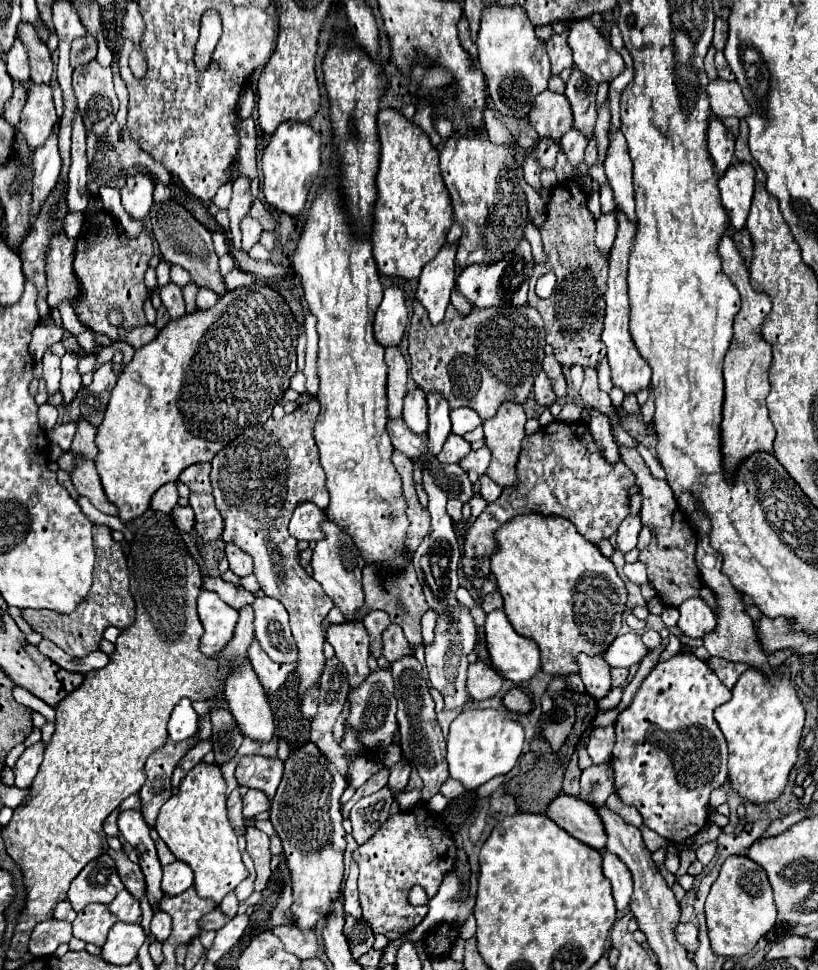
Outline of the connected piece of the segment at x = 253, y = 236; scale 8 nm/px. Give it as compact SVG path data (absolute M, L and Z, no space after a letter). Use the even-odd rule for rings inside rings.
M245 216L241 220L241 234L243 234L243 246L241 246L241 250L249 252L253 248L253 244L257 244L259 238L261 238L261 224L255 218Z

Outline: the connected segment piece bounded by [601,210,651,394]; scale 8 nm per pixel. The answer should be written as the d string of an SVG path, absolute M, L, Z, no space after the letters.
M615 210L615 218L617 218L617 236L609 254L609 278L607 278L607 292L605 292L605 328L603 328L603 342L607 346L607 358L611 364L611 372L613 372L613 384L619 386L625 394L635 394L641 388L649 386L651 380L651 368L649 364L639 356L639 352L635 352L635 344L632 341L629 332L630 306L627 285L627 260L629 260L629 250L631 250L631 242L635 236L635 222L627 220L627 216L623 216L623 212Z

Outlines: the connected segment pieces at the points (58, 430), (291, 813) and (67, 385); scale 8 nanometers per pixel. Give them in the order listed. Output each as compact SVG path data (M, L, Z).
M71 420L71 422L65 422L65 424L61 424L61 426L55 426L55 428L49 432L49 440L51 440L53 444L61 446L61 448L67 452L69 446L71 446L71 440L73 440L73 436L75 436L75 432L77 432L77 422Z
M307 742L301 748L293 750L289 758L285 760L285 774L283 780L277 788L277 794L271 800L271 824L275 826L277 836L283 842L283 852L287 858L287 864L293 874L293 914L295 914L295 924L301 930L313 930L315 922L325 918L333 900L341 892L343 884L343 852L345 852L345 830L341 826L341 794L347 788L347 778L341 776L321 752L315 748L315 744Z
M65 354L61 358L61 386L59 386L59 392L63 394L63 406L69 406L73 402L73 398L77 396L79 388L81 388L81 376L77 372L77 362L79 362L77 354Z

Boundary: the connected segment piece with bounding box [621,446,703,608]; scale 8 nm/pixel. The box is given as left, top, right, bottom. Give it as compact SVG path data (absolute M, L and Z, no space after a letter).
M621 446L621 460L633 470L637 476L637 486L641 488L643 494L643 508L641 508L641 522L643 526L651 528L651 542L645 550L641 550L639 560L647 564L647 574L649 582L655 586L661 602L665 606L677 608L683 600L687 598L697 598L699 590L703 586L701 574L695 564L695 532L689 526L689 520L685 514L679 514L677 500L667 484L667 480L657 480L651 476L649 468L645 466L643 458L635 448L625 448Z

